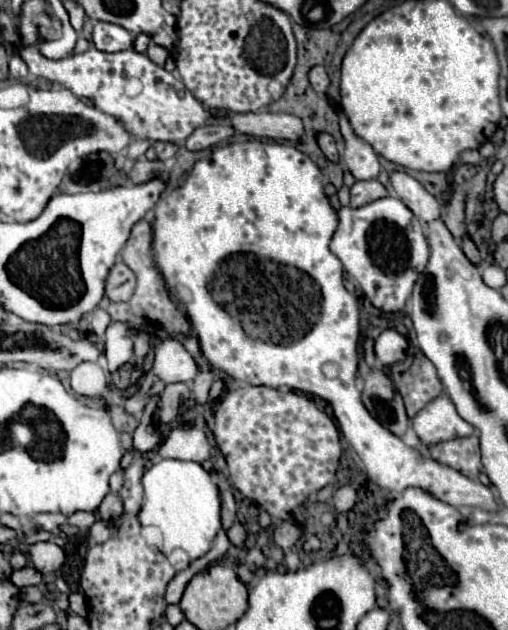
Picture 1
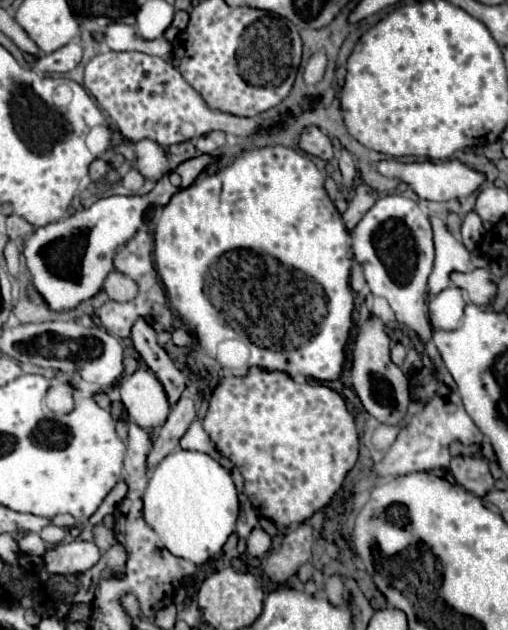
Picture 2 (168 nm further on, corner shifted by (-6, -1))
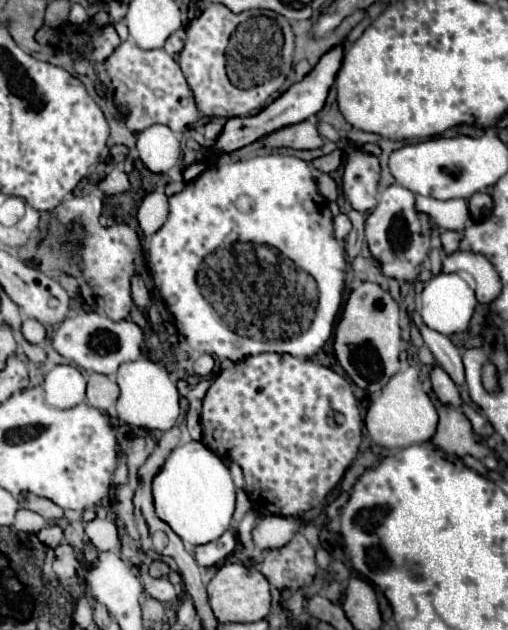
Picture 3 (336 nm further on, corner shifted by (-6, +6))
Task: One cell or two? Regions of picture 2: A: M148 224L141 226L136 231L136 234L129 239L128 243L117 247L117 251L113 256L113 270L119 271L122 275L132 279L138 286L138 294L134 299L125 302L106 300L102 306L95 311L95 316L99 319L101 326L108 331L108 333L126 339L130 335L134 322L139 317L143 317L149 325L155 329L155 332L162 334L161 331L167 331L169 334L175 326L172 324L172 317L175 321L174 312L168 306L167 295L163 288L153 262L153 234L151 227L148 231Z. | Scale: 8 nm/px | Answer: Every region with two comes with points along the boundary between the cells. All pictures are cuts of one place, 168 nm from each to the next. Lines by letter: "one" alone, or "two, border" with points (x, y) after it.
A: one

